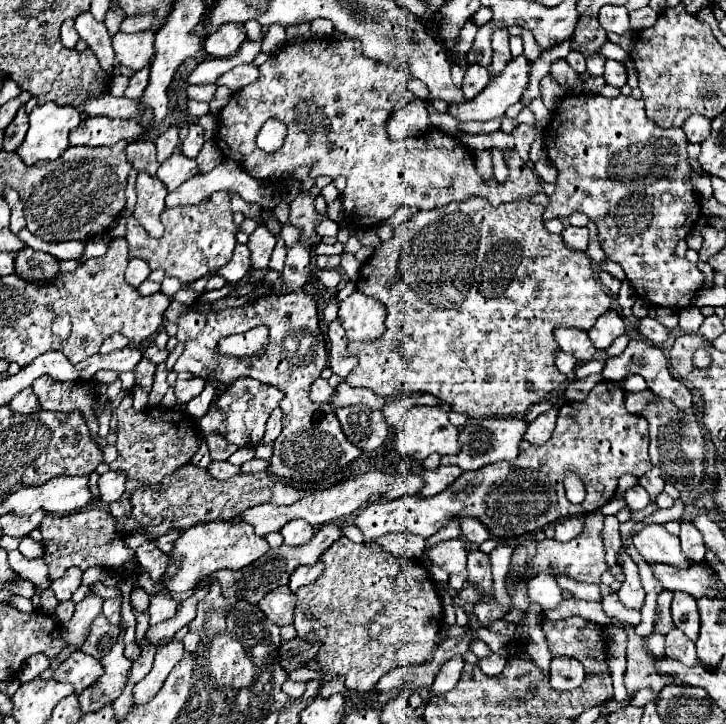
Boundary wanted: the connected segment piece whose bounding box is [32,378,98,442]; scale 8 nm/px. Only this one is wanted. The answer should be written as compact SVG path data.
M38 378L32 384L32 390L40 402L42 410L72 412L80 410L86 418L91 437L96 442L98 422L92 416L92 402L96 396L96 386L88 382L56 382L52 378Z

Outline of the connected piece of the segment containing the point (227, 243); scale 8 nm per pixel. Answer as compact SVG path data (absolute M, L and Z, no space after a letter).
M214 192L198 204L166 208L162 212L166 232L162 238L152 238L134 216L126 220L126 240L130 246L130 258L142 258L152 270L162 268L166 276L174 276L180 282L192 282L208 274L216 274L226 262L230 262L238 226L232 220L228 192Z

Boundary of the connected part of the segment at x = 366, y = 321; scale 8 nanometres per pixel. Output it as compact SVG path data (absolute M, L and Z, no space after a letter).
M352 292L338 302L338 316L346 330L348 342L354 340L378 340L384 334L386 308L360 292Z

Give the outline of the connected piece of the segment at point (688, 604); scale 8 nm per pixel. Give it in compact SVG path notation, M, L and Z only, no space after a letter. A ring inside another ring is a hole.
M674 592L674 600L672 600L672 620L674 620L676 628L680 628L692 642L696 642L698 628L700 628L700 620L698 620L696 600L690 594Z

